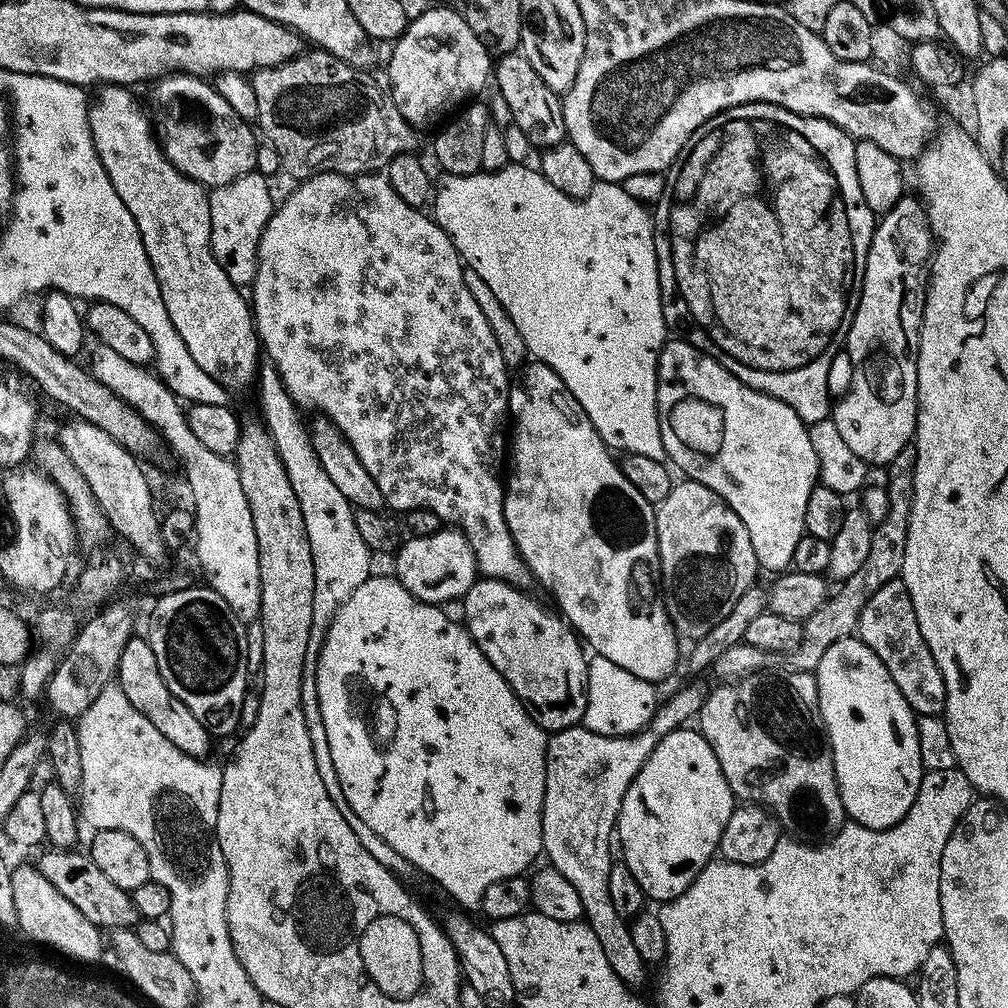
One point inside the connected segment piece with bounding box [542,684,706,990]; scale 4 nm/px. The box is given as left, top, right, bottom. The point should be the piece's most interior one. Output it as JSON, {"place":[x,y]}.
{"place":[586,775]}

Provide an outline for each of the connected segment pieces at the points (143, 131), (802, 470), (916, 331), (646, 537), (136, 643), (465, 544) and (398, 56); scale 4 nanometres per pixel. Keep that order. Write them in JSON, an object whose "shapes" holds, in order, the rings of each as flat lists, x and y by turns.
{"shapes":[[[106,84,91,101,88,109,88,121,94,138,94,146,106,174,110,174,110,182,114,182,114,190,118,190,118,198,126,202,126,210,134,214,138,234,142,238,142,246,146,250,146,258,150,258,150,266,154,270,154,278,158,278,158,286,162,290,162,302,166,302,166,314,170,314,170,322,174,322,174,330,182,334,182,342,186,342,186,350,190,350,194,362,206,370,219,384,229,390,244,388,255,381,262,363,262,345,256,335,256,322,252,318,252,305,249,297,244,296,235,279,222,270,218,258,214,258,212,249,212,232,210,218,209,189,182,175,175,166,164,157,161,141,152,133,152,124,144,113,142,105,136,101,131,87,118,84]],[[684,338,669,339,657,359,657,418,660,420,662,442,667,452,667,459,673,465,676,463,684,471,683,475,687,479,696,480,702,486,717,492,732,507,734,514,738,514,738,518,742,518,742,526,746,526,746,534,750,534,750,538,754,542,756,557,760,560,760,567,765,573,767,571,772,572,771,574,783,573,792,563,794,546,798,546,798,538,806,535,804,527,806,502,810,502,810,494,816,487,820,474,818,458,814,454,814,446,810,442,808,425,798,418,798,414,794,414,794,410,790,406,786,406,786,402,746,386,738,378,734,378,734,374,730,374,730,370,726,370,715,358,698,350]],[[905,194,900,197,900,201,896,203,895,206,890,209,890,211,883,213,879,217,878,223,876,225,876,229,874,230,874,238,870,242,870,250,868,251,868,257,866,258,866,270,864,271,864,281,862,282,862,294,860,295,860,301,858,302,858,310,854,314,854,322,850,326,850,330,848,331,848,338,846,341,846,356,848,352,848,356,850,359,856,363,856,369,852,372,852,385,848,388,848,393,845,394,844,397,841,398,840,401,835,401,834,407,831,409,830,418,834,422,834,426,838,426,838,434,842,434,843,440,846,442,846,446,850,446,850,450,854,450,854,454,858,454,858,458,862,458,865,464,869,466,875,466,875,464,880,464,880,466,887,466,890,461,898,454,898,450,902,450,903,448,909,447,913,443,915,434,916,434,916,387,918,386,918,370,916,369,916,359,918,358,918,350,920,349,920,323,922,322,922,318,924,317,924,301,926,299,926,269,930,264,930,253,934,248,934,241,932,239,932,233,928,226,928,214,924,211,923,203,915,195]],[[528,362,515,373,514,379,508,385,508,410,510,413,510,464,512,469,507,469,506,483,504,485,504,517,506,526,514,540,518,554,524,560,524,565,532,573,532,579,541,584,550,595,556,599,555,607,559,615,570,625,573,632,577,633,585,645,595,655,608,658,622,670,630,670,643,680,660,682,663,676,672,672,676,659,680,656,680,648,676,645,676,632,672,629,672,620,668,617,666,609,660,605,656,597,656,584,652,581,652,568,657,567,656,555,656,522,654,519,654,506,646,498,642,498,642,490,626,478,620,469,617,457,610,451,607,443,598,434,588,420,587,415,581,411,579,405,573,400,571,394,564,388,561,378,546,364]],[[134,634,126,642,126,646,122,650,122,658,116,667,115,679,118,681,118,690,126,694,126,698,134,706,134,710,138,710,138,714,142,714,150,722,154,722,158,734,170,738,170,742,174,742,174,746,178,746,180,750,191,756,207,757,208,747,211,746,213,740,209,729,205,728,204,723,198,718,194,718,194,714,190,710,190,706,186,706,186,702,182,702,178,698,174,698,174,694,170,694,170,686,166,686,166,682,158,670,158,658,154,658,154,650,150,650,147,639,143,635]],[[441,527,429,536,412,536,405,539,394,553,396,559,395,579,400,581,406,591,415,599,448,606,451,600,459,601,470,590,472,583,478,579,476,559,470,542,463,532,451,527]],[[428,8,421,16,413,15,408,23,408,29,391,45,391,48,392,57,388,60,388,84,392,87,390,98,398,106,398,114,402,114,413,126,428,124,439,116,447,117,465,102,479,97,476,95,487,84,489,87,490,77,494,72,493,53,484,45,484,41,478,38,478,34,470,30,463,11,457,9,455,12,452,8]]]}

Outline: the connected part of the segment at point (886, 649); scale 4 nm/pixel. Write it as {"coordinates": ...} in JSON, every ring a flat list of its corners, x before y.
{"coordinates":[[903,580,886,582,886,586,862,606,858,638,882,658,886,670,890,670,890,678,894,678,894,686,902,690,917,717,939,717,943,713,946,690,942,670,938,670,938,662,934,662,934,654,930,654,930,646,926,646,926,638,922,638,922,630,918,630,914,602,910,602,910,590,906,590]]}

